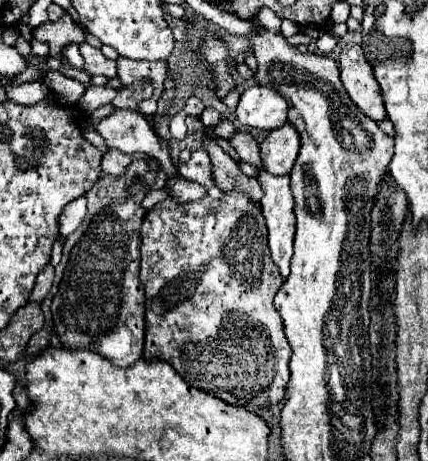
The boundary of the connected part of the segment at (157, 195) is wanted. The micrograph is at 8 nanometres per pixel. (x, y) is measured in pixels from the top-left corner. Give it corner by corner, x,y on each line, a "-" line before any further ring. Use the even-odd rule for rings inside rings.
160,188
160,190
152,190
152,192
144,198
142,206
150,210
154,204
158,204
158,202
162,202
162,200
166,200
166,198
170,198
170,192
168,192
168,190
164,190
164,188

